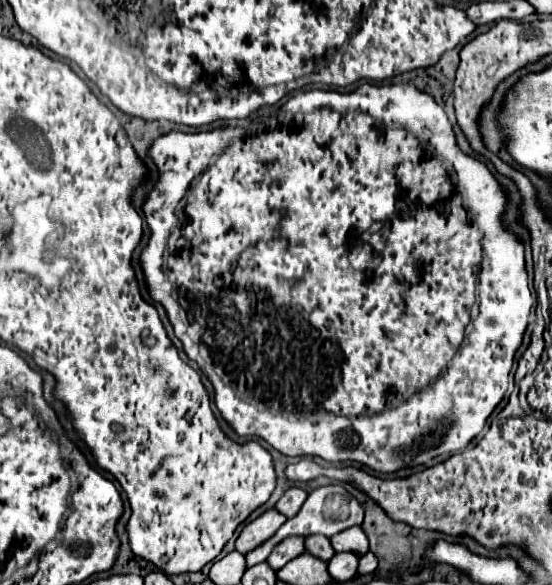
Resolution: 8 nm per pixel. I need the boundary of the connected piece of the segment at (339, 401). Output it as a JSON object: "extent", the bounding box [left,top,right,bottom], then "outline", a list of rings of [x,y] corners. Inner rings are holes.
{"extent":[139,82,533,473],"outline":[[[366,82],[366,83],[364,83],[364,84],[363,84],[363,85],[361,85],[361,87],[357,87],[357,89],[355,89],[355,91],[353,91],[353,93],[337,93],[337,91],[311,91],[311,93],[305,93],[305,95],[307,95],[307,99],[305,99],[305,103],[301,103],[301,109],[299,109],[299,107],[291,107],[291,109],[289,109],[289,111],[283,111],[283,105],[281,105],[281,107],[277,107],[277,105],[275,105],[275,107],[265,107],[265,109],[263,109],[263,111],[259,111],[259,113],[257,113],[257,117],[255,117],[255,119],[251,119],[251,121],[249,121],[249,123],[245,123],[245,125],[243,125],[243,127],[239,127],[239,135],[235,135],[235,139],[231,139],[231,143],[227,143],[227,147],[225,147],[225,131],[223,131],[223,129],[213,129],[213,131],[201,131],[201,133],[179,133],[179,131],[171,131],[171,133],[167,133],[167,135],[161,135],[161,137],[159,137],[159,139],[155,139],[155,141],[153,141],[153,143],[151,143],[151,145],[149,145],[149,149],[147,149],[147,155],[149,155],[149,157],[151,157],[151,161],[153,161],[153,165],[155,165],[155,167],[157,167],[157,171],[159,171],[159,177],[157,177],[157,181],[155,181],[155,185],[153,185],[153,187],[151,187],[151,189],[149,189],[149,191],[147,191],[147,195],[145,195],[145,201],[143,201],[143,213],[145,213],[145,219],[147,219],[147,225],[149,225],[149,231],[151,231],[151,235],[149,235],[149,239],[147,239],[147,245],[145,245],[145,247],[143,247],[143,251],[141,251],[141,257],[139,257],[139,265],[141,265],[141,271],[143,271],[143,275],[145,275],[145,285],[147,285],[147,289],[149,289],[149,295],[151,295],[151,299],[153,299],[153,301],[157,301],[157,303],[161,303],[161,305],[163,305],[163,307],[165,307],[165,311],[167,311],[167,317],[169,317],[169,321],[171,321],[171,325],[173,325],[173,329],[175,329],[175,337],[177,337],[177,339],[179,339],[179,341],[181,341],[181,343],[183,343],[183,351],[185,351],[185,355],[187,355],[187,357],[189,357],[189,359],[191,359],[191,361],[195,361],[195,363],[197,363],[197,365],[199,365],[199,369],[201,369],[201,371],[203,371],[203,373],[205,373],[205,375],[207,375],[207,379],[209,379],[209,381],[211,381],[211,383],[213,383],[213,389],[215,389],[215,405],[217,405],[217,409],[219,409],[219,413],[221,413],[221,417],[223,417],[223,419],[225,419],[225,421],[227,421],[227,425],[229,425],[229,427],[231,427],[231,429],[233,429],[233,431],[235,431],[235,433],[237,433],[237,435],[239,435],[239,437],[261,437],[261,439],[265,439],[265,441],[267,441],[267,443],[269,443],[269,445],[271,445],[271,447],[273,447],[273,449],[277,449],[277,451],[279,451],[279,453],[283,453],[283,455],[287,455],[287,457],[303,457],[303,455],[313,455],[313,457],[321,457],[321,459],[325,459],[325,461],[331,461],[331,463],[341,463],[341,461],[357,461],[357,463],[361,463],[361,465],[367,465],[367,467],[369,467],[369,469],[373,469],[373,471],[379,471],[379,473],[395,473],[395,471],[399,471],[399,469],[403,469],[403,467],[415,467],[415,465],[429,465],[429,461],[431,461],[431,459],[433,459],[433,457],[439,457],[439,455],[443,455],[443,453],[451,453],[451,455],[453,455],[453,453],[459,453],[459,451],[463,451],[463,449],[465,449],[465,447],[467,447],[467,445],[469,445],[469,441],[471,441],[471,439],[475,439],[475,437],[477,437],[477,435],[479,435],[479,433],[481,433],[481,431],[483,431],[483,427],[485,427],[485,423],[487,423],[487,417],[489,417],[489,415],[491,415],[491,413],[493,413],[493,409],[495,409],[495,407],[497,407],[497,405],[499,405],[499,403],[501,403],[501,399],[503,399],[503,397],[505,397],[505,391],[507,391],[507,385],[509,385],[509,371],[511,371],[511,365],[513,365],[513,357],[515,357],[515,351],[517,351],[517,349],[519,349],[519,347],[521,347],[521,341],[523,341],[523,333],[525,333],[525,329],[527,329],[527,323],[529,323],[529,311],[531,311],[531,303],[533,303],[533,299],[531,299],[531,291],[529,291],[529,287],[527,287],[527,271],[525,271],[525,247],[523,247],[523,241],[521,241],[521,239],[519,239],[519,237],[517,237],[517,235],[515,235],[515,233],[511,233],[511,231],[509,231],[509,229],[507,229],[507,227],[505,227],[505,223],[503,223],[503,215],[505,215],[505,211],[507,211],[507,191],[505,191],[505,189],[503,189],[503,187],[501,187],[501,185],[499,185],[499,183],[497,183],[497,179],[495,179],[495,177],[493,177],[493,175],[491,175],[491,171],[489,171],[489,169],[487,169],[487,165],[485,165],[485,163],[481,163],[481,161],[479,161],[479,159],[475,159],[475,157],[469,157],[469,155],[465,155],[465,153],[463,153],[463,151],[461,151],[461,149],[459,149],[459,145],[457,145],[457,141],[455,141],[455,133],[453,133],[453,127],[451,127],[451,123],[449,123],[449,119],[447,119],[447,113],[445,113],[445,111],[443,111],[443,109],[441,109],[441,107],[439,107],[439,105],[437,105],[437,103],[435,103],[435,99],[433,99],[433,97],[431,97],[431,95],[429,95],[429,93],[423,93],[423,91],[419,91],[419,89],[417,89],[417,87],[415,87],[415,86],[414,86],[414,85],[411,85],[411,84],[409,84],[409,83],[399,83],[399,84],[393,84],[393,83],[383,83],[383,84],[381,84],[381,85],[378,85],[378,84],[374,84],[374,83],[370,83],[370,82]],[[195,175],[197,175],[197,177],[199,177],[199,181],[197,181],[197,183],[195,183],[195,185],[193,185],[193,187],[189,187],[189,183],[191,183],[191,179],[193,179],[193,177],[195,177]],[[471,211],[473,211],[473,213],[475,213],[475,217],[477,217],[477,219],[475,219],[475,223],[477,223],[477,227],[475,227],[475,223],[471,223]],[[178,224],[179,224],[179,227],[177,227],[177,229],[179,229],[179,239],[177,239],[177,243],[175,243],[175,253],[171,253],[171,257],[169,257],[169,263],[167,263],[167,267],[169,267],[169,277],[168,277],[168,274],[167,274],[167,271],[166,271],[166,269],[165,269],[165,266],[164,266],[164,259],[165,259],[165,251],[166,251],[166,249],[167,249],[167,244],[168,244],[168,239],[169,239],[169,237],[170,237],[170,235],[171,235],[171,229],[173,229],[173,226],[177,226],[177,225],[178,225]],[[209,283],[211,283],[211,295],[209,295],[209,297],[211,297],[211,299],[209,299],[209,303],[197,303],[197,305],[195,305],[195,303],[193,303],[193,305],[187,305],[187,309],[185,309],[185,307],[183,307],[183,305],[181,305],[181,303],[179,303],[179,301],[177,301],[177,299],[193,299],[193,295],[203,295],[203,293],[209,293]],[[475,303],[477,303],[477,305],[479,305],[479,313],[478,313],[478,316],[477,316],[477,317],[476,317],[476,318],[475,318],[475,319],[474,319],[474,320],[473,320],[473,321],[471,321],[471,307],[473,307],[473,305],[475,305]],[[469,323],[473,323],[473,331],[471,331],[471,333],[467,333],[467,337],[469,337],[469,349],[463,349],[463,347],[461,347],[461,345],[463,345],[463,339],[465,339],[465,329],[467,329],[467,325],[469,325]]]}

